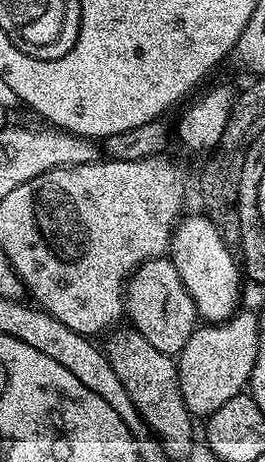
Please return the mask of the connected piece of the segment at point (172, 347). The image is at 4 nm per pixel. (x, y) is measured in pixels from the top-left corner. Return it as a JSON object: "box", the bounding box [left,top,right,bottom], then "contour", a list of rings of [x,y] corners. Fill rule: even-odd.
{"box":[125,256,197,356],"contour":[[[167,256],[150,258],[148,262],[141,263],[132,272],[125,287],[125,314],[128,319],[131,317],[130,325],[137,332],[141,332],[141,336],[145,336],[145,340],[149,340],[149,344],[153,344],[153,348],[157,348],[157,352],[165,352],[172,356],[179,355],[181,348],[185,348],[185,340],[189,340],[189,336],[197,329],[197,315],[193,300],[181,280],[177,268]]]}

